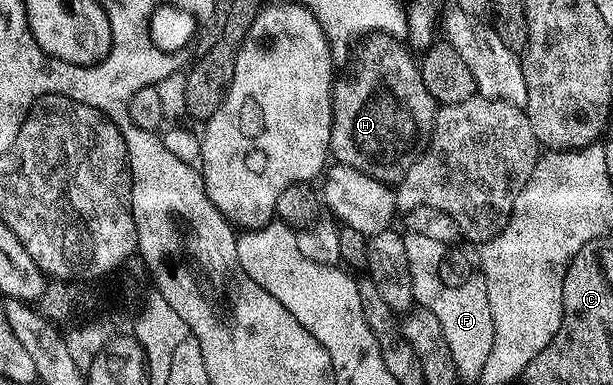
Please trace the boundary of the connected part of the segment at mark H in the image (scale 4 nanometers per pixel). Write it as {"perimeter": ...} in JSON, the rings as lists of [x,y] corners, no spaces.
{"perimeter":[[[371,32],[360,43],[352,49],[349,63],[340,69],[339,75],[333,81],[333,121],[331,122],[331,142],[329,143],[331,156],[338,164],[355,166],[355,170],[363,170],[363,174],[367,174],[379,182],[396,186],[403,178],[403,174],[407,174],[407,170],[411,170],[411,166],[416,162],[418,155],[424,152],[425,147],[429,145],[439,105],[436,100],[433,100],[431,94],[428,93],[427,88],[421,81],[421,70],[418,61],[415,58],[413,61],[414,53],[398,37],[389,36],[386,32]]]}

